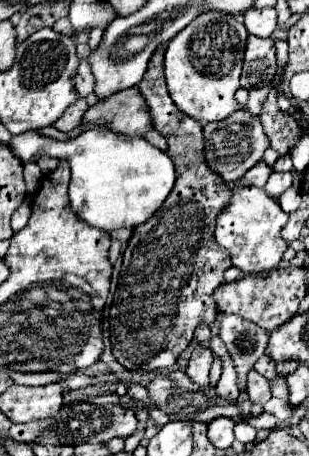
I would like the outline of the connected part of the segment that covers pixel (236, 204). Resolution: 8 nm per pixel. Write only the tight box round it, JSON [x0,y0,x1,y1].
[215,185,287,273]

